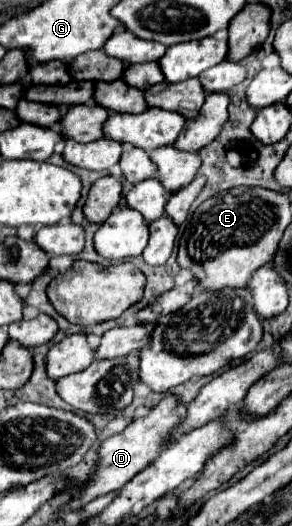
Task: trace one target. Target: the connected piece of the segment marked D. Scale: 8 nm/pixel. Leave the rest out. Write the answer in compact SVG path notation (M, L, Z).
M167 395L157 407L151 409L151 413L147 417L133 419L133 423L123 433L113 435L107 441L103 441L99 447L99 467L97 467L95 477L91 479L91 483L87 483L83 487L81 495L77 499L73 499L67 509L81 507L99 495L121 489L127 481L131 481L137 473L141 473L147 465L151 465L161 455L161 451L167 449L167 445L171 441L171 433L175 431L175 427L181 421L179 407L181 407L181 399L177 395Z

